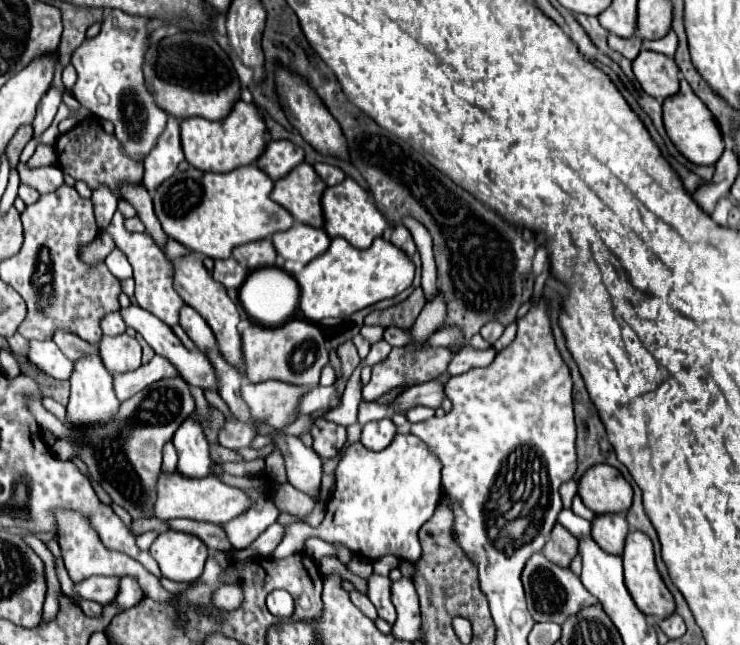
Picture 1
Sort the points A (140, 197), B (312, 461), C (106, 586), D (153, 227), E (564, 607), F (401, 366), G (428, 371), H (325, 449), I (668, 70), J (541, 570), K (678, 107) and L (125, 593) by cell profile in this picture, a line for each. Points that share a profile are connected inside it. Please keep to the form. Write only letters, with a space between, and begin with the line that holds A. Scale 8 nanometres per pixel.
A D
B
C
E J
F G
H
I
K
L

